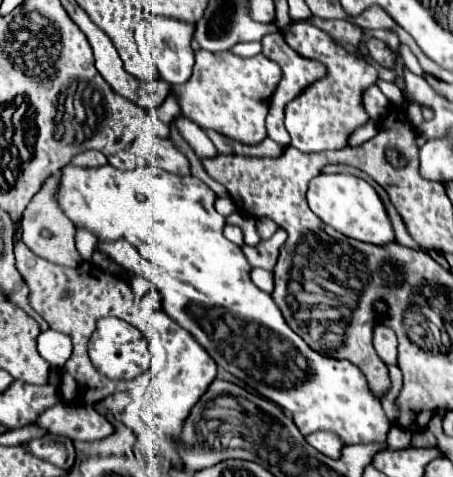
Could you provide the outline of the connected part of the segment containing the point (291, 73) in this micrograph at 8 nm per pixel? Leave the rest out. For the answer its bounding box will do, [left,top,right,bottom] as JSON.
[261,32,327,146]

